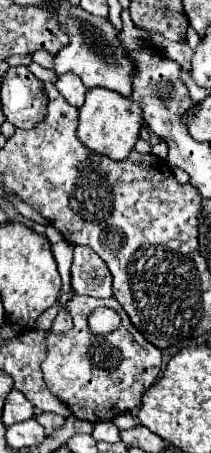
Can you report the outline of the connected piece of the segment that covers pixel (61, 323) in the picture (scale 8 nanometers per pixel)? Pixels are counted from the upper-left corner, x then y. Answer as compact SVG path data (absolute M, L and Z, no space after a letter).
M71 294L61 296L61 310L59 310L57 318L53 320L53 328L51 328L51 332L55 332L55 334L65 334L65 332L69 332L71 326L73 326L71 316L65 312L65 302L67 302L69 298L71 298Z

